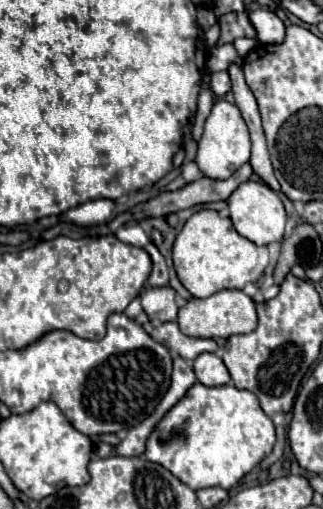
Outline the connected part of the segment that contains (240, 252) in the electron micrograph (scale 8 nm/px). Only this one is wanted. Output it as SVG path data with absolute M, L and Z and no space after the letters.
M210 209L196 211L186 221L174 241L172 251L178 279L194 297L210 297L222 289L244 289L246 283L256 283L262 277L270 261L266 247L258 247L238 235L228 217L222 217L218 211Z

